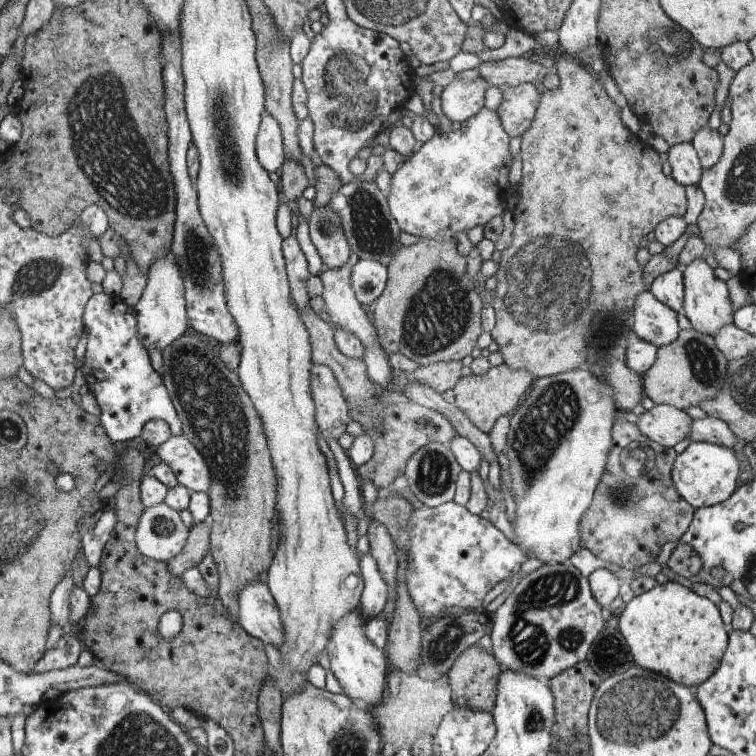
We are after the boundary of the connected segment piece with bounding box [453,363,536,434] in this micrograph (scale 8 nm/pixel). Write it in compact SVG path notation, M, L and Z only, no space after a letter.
M502 363L497 367L490 367L482 376L462 376L453 388L455 404L467 414L474 425L488 434L499 416L510 415L515 410L535 378L526 370L512 370L506 363Z

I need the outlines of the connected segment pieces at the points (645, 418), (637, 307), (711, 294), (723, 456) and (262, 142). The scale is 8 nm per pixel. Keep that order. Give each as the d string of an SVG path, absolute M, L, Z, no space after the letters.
M654 405L639 416L637 426L642 434L666 447L673 447L689 437L693 420L674 405Z
M651 291L642 292L633 308L633 332L638 339L658 347L672 344L682 329L677 314Z
M704 258L690 262L690 266L686 266L683 271L685 278L684 315L686 315L688 325L692 329L697 329L698 332L714 336L717 330L732 322L732 302L726 282L716 278L714 270L704 262Z
M691 442L678 455L676 466L673 467L673 483L677 491L688 504L698 507L710 507L729 499L738 488L740 472L745 461L734 450L709 442Z
M272 115L262 117L261 130L257 138L258 160L270 172L280 170L284 162L283 134L280 134L280 127Z

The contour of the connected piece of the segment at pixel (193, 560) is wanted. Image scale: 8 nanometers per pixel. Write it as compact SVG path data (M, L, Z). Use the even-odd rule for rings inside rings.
M209 520L192 527L189 543L186 544L185 550L167 562L174 577L181 576L186 570L197 567L206 558L206 554L210 551L210 534L212 534L212 526Z

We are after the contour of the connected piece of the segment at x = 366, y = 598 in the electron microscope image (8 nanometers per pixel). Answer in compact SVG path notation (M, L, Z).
M363 554L361 560L362 576L365 579L365 591L361 594L361 607L364 616L378 617L389 602L390 584L382 577L377 560L369 554Z

